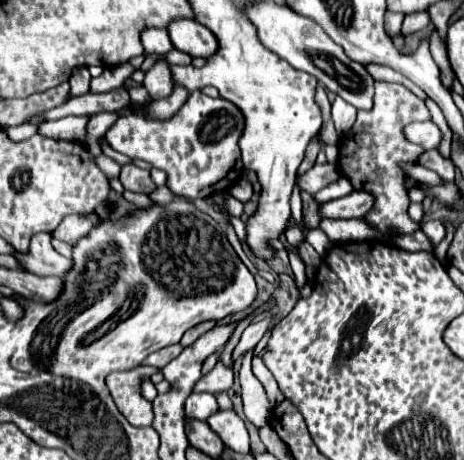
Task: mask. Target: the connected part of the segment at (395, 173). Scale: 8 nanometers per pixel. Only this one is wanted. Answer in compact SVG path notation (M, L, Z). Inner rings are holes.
M375 83L375 105L371 111L359 111L357 121L349 133L341 137L341 173L351 181L355 189L365 189L375 195L375 207L367 213L365 221L375 225L381 231L397 229L399 233L411 235L419 229L419 223L411 221L407 215L409 197L403 187L403 171L399 169L401 161L417 161L423 151L419 145L407 141L403 129L415 121L429 121L431 113L427 105L405 85L399 83ZM345 143L345 149L343 149ZM353 169L353 175L349 173Z

